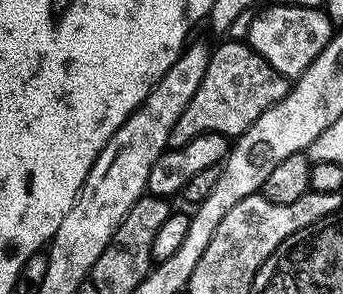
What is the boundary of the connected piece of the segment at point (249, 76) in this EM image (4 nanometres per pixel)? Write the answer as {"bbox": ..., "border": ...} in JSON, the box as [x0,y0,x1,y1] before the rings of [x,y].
{"bbox":[168,40,290,148],"border":[[[228,40],[225,44],[212,48],[212,57],[206,66],[206,74],[202,74],[202,86],[194,90],[194,98],[190,98],[190,106],[182,110],[182,118],[174,122],[174,130],[170,130],[168,148],[186,146],[198,134],[213,132],[229,138],[241,136],[270,106],[282,102],[290,87],[289,77],[278,74],[266,58],[259,56],[246,42],[240,44],[236,40]]]}

